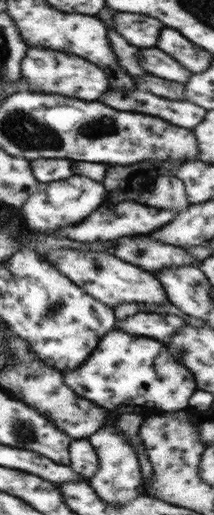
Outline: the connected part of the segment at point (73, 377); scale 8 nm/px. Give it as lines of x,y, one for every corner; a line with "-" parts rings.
115,329
101,337
101,342
96,344
95,352
89,356
89,359
87,359
81,367
76,368
75,370
59,370
59,372
64,376
64,383
69,386
74,393
77,393
79,396
82,396
87,400
93,401
96,405
99,405
108,411
114,409
124,410
125,407
130,406
134,408
134,411
138,411
142,415
146,416
149,414
156,414
158,412
172,412
189,408
190,396
198,389
196,380
194,379
193,373
189,372
188,368
185,368
183,364
179,364
179,362
169,354
169,350
167,350
164,344
164,341
159,342
159,340
154,339
153,337
139,336
125,332
125,330

